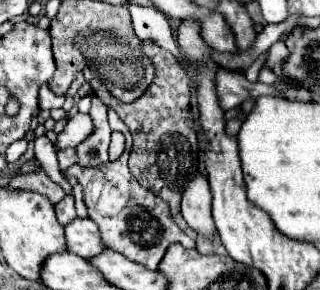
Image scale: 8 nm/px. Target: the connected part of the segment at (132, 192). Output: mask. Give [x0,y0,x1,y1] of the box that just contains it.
[70,108,194,270]

